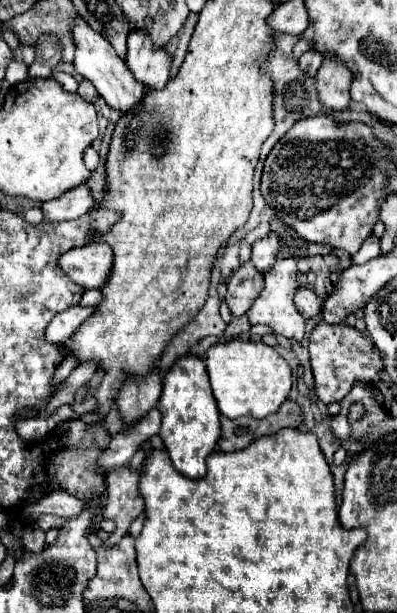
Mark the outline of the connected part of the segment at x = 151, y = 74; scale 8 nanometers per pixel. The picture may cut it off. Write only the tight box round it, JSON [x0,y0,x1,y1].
[126,29,172,89]

